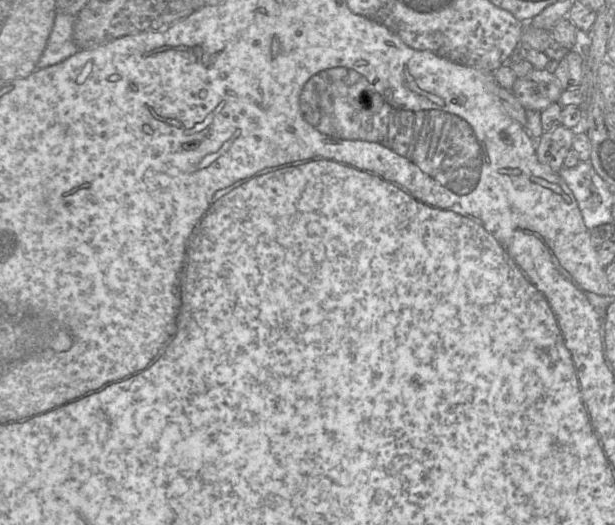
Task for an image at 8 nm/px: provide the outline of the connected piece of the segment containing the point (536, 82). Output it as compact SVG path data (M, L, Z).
M533 69L524 77L518 77L512 87L513 95L526 110L543 109L558 102L562 87L553 73Z

